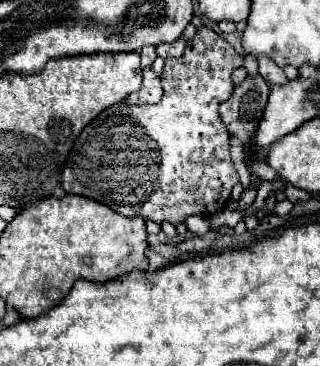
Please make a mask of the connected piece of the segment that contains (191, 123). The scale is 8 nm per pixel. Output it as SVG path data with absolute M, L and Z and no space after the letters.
M201 26L195 34L193 40L189 40L187 48L185 48L185 54L181 58L167 58L165 60L165 68L163 68L163 74L161 74L161 82L163 82L163 98L159 104L155 106L133 106L133 104L127 104L127 102L119 102L119 104L113 104L109 106L107 110L103 110L93 122L89 122L83 132L79 134L77 142L73 144L71 152L69 152L69 158L65 162L65 170L63 170L63 190L69 192L69 194L79 194L79 196L87 196L87 198L93 198L101 204L107 204L109 208L125 214L125 216L141 216L143 220L153 220L153 222L171 222L171 224L181 224L185 222L191 214L203 214L203 216L211 216L219 210L223 210L229 202L229 196L231 196L231 190L233 186L239 182L239 176L237 176L237 170L229 158L229 132L225 128L225 124L221 122L221 116L219 116L219 104L225 102L231 92L233 92L233 82L231 82L231 72L235 68L243 66L243 58L233 50L233 46L221 36L217 34L213 28L207 28L207 26Z

